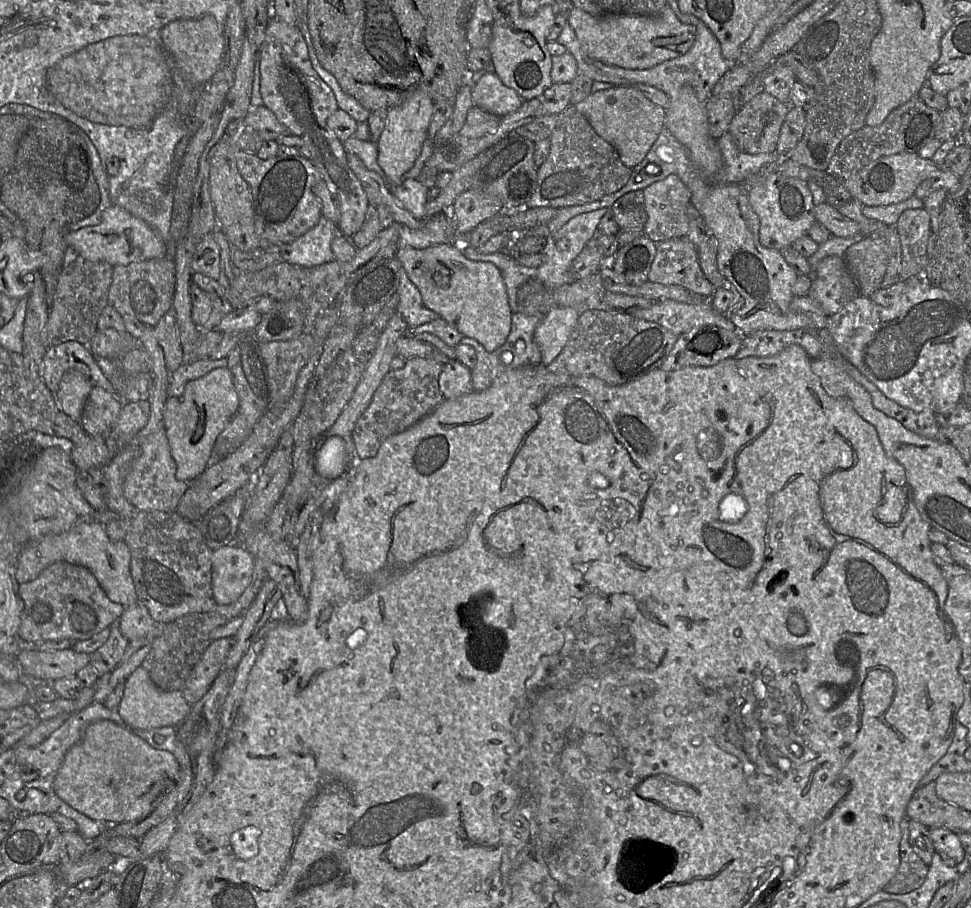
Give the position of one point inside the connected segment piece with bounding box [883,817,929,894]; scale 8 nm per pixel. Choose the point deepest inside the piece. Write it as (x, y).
(912, 871)

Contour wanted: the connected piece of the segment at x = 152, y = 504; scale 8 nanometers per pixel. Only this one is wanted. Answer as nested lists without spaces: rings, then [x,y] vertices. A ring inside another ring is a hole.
[[[164,427],[149,435],[141,443],[139,453],[132,462],[123,483],[125,498],[139,511],[176,511],[188,489],[188,483],[176,478],[177,465],[171,455]]]

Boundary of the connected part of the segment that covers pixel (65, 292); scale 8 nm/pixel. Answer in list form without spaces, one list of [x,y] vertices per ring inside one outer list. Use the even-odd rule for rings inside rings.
[[[78,256],[72,263],[62,267],[53,295],[48,319],[41,332],[41,341],[46,349],[68,341],[87,345],[97,331],[102,310],[108,305],[108,291],[112,283],[113,267],[107,262],[92,262]]]

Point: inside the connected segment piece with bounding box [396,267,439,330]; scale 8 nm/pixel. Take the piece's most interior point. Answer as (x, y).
(411, 307)

